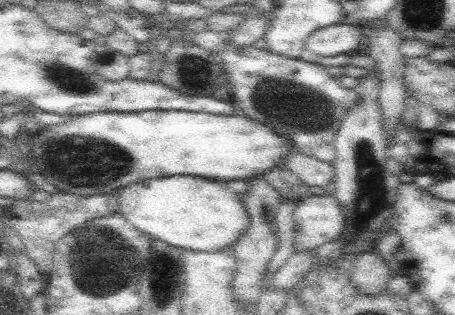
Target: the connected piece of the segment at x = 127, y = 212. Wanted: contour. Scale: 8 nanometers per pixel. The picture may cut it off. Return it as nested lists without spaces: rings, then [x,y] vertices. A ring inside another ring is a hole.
[[[165,176],[156,180],[138,181],[136,184],[118,189],[117,211],[132,224],[132,226],[150,234],[154,239],[164,240],[172,246],[190,248],[192,251],[216,252],[222,248],[234,246],[234,241],[242,237],[248,229],[248,210],[240,195],[226,184],[206,180],[202,176]]]

